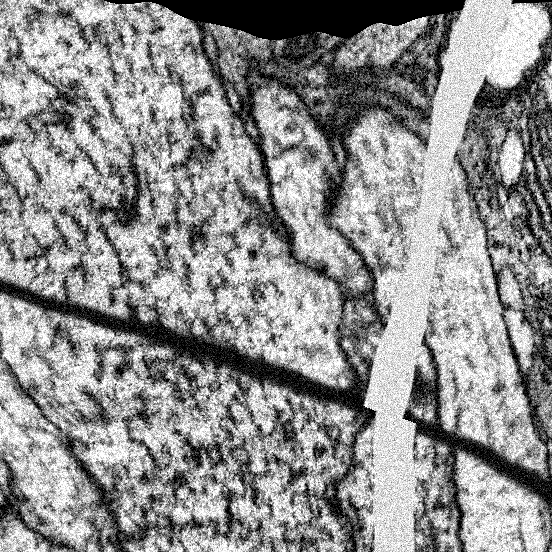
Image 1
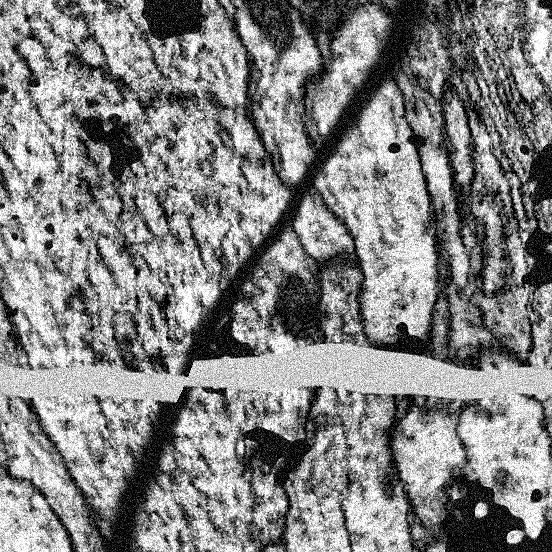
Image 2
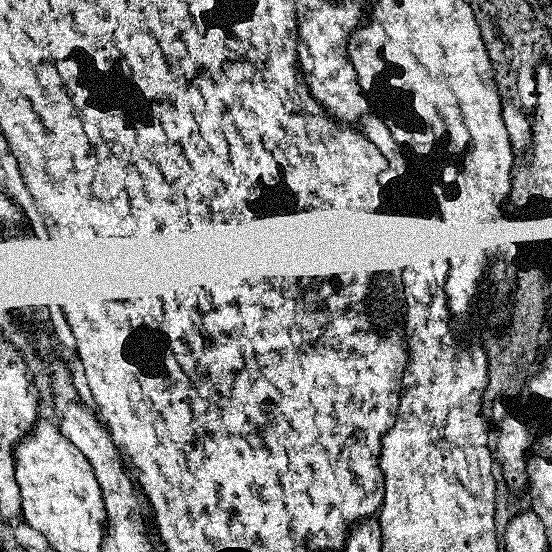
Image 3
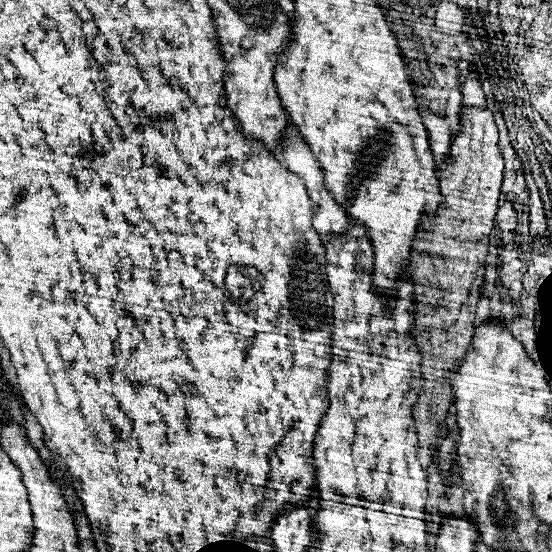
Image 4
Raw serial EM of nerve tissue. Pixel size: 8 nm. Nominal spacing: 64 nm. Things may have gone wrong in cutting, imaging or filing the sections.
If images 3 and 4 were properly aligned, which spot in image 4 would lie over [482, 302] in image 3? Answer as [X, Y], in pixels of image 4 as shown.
[411, 311]

